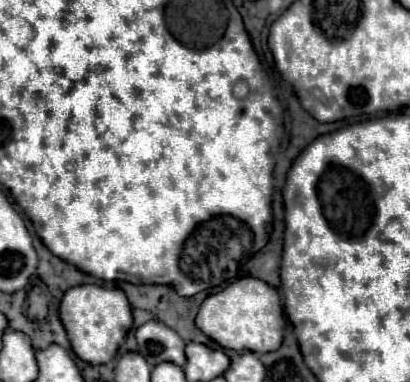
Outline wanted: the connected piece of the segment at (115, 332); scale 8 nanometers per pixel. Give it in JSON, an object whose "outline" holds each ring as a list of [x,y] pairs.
{"outline":[[[83,284],[69,288],[61,300],[59,314],[67,330],[67,338],[73,346],[73,352],[89,364],[111,362],[133,324],[131,306],[125,292],[121,288],[109,290],[97,284]]]}

